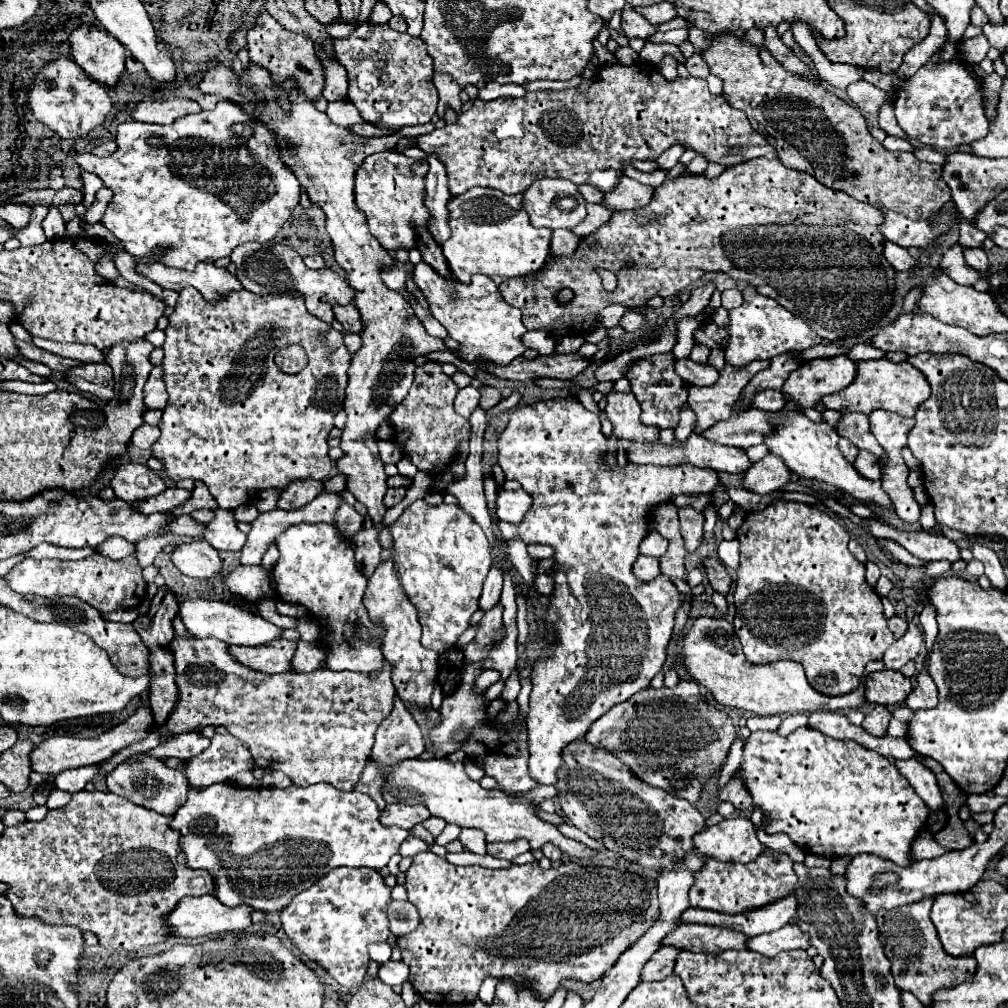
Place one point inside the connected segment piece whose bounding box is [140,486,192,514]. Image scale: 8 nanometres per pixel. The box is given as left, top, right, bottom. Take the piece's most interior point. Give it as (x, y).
(173, 497)

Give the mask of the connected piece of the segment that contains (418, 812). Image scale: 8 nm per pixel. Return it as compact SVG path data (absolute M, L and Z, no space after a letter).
M388 804L382 810L380 816L380 824L382 826L400 826L404 830L410 830L412 826L424 822L426 818L430 818L428 808L424 806L406 806L406 804Z

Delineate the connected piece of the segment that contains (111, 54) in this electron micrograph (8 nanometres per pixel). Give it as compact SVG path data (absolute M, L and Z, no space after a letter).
M80 26L70 34L76 64L98 84L118 86L126 72L126 50L120 42L96 26Z

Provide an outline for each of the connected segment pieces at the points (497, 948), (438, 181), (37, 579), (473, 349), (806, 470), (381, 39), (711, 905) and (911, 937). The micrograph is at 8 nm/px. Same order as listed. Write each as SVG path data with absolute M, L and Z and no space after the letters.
M428 850L414 856L404 886L408 900L420 912L420 926L400 936L398 946L404 964L410 968L410 984L424 1000L438 1006L470 1004L478 996L482 980L488 976L516 982L528 980L542 1000L550 998L562 980L600 980L608 968L616 964L620 952L624 952L632 940L638 940L658 916L654 880L578 862L550 870L542 870L538 862L490 870L482 866L454 866Z
M436 154L428 156L426 162L430 164L430 172L426 174L426 204L432 216L436 216L436 228L432 228L432 236L436 244L444 244L450 238L448 210L446 210L446 202L450 198L448 174L446 166L438 160Z
M90 554L82 560L36 560L36 558L24 558L20 564L16 564L6 576L6 584L26 596L36 594L44 598L52 596L76 596L100 612L116 612L124 608L136 608L144 596L146 596L146 582L142 578L142 568L138 566L138 560L134 556L126 556L124 560L108 560L100 554Z
M420 262L414 266L414 280L428 298L432 316L448 330L454 340L460 342L458 352L464 358L474 360L482 356L494 364L510 364L516 356L524 354L526 348L522 344L522 334L526 328L520 320L520 312L500 296L498 286L488 276L476 274L472 276L470 284L460 284L456 280L444 280L432 270L432 266Z
M800 414L778 418L778 420L774 420L774 424L776 424L776 432L770 438L766 438L764 444L770 448L770 452L776 452L780 458L784 458L784 462L798 476L832 484L832 486L844 490L846 494L850 494L852 498L856 498L858 502L862 500L862 504L866 504L866 506L876 506L890 514L894 512L894 504L892 504L890 496L884 492L880 480L868 480L868 478L860 476L860 472L856 472L856 468L840 454L840 450L836 448L838 434L830 424L826 424L826 422L814 424L810 418L800 416Z
M362 22L350 36L336 38L334 48L340 64L348 70L348 98L366 122L398 130L432 120L438 106L438 90L432 80L432 58L420 38L400 34L388 24L372 28L372 24Z
M766 850L754 862L736 864L736 862L720 862L710 858L696 874L694 884L690 888L690 906L708 908L726 914L746 912L750 908L758 908L758 904L770 904L770 900L778 900L794 890L796 874L792 870L792 860L786 854Z
M926 898L922 902L898 908L896 912L880 912L880 916L876 916L882 934L884 954L892 964L896 986L912 992L924 1006L932 1004L934 992L962 984L966 978L972 978L976 970L976 960L973 956L954 958L944 952L936 928L930 920L930 908L932 898L930 900Z

